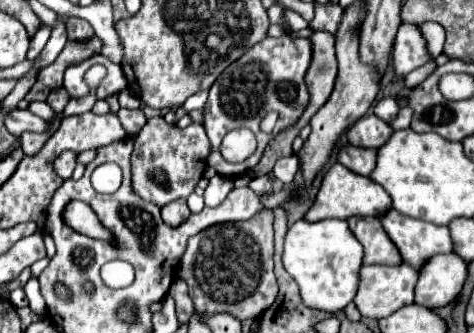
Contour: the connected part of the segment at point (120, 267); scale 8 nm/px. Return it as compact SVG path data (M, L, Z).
M114 260L102 266L100 275L107 286L117 289L126 285L126 277L134 277L134 272L127 262Z

